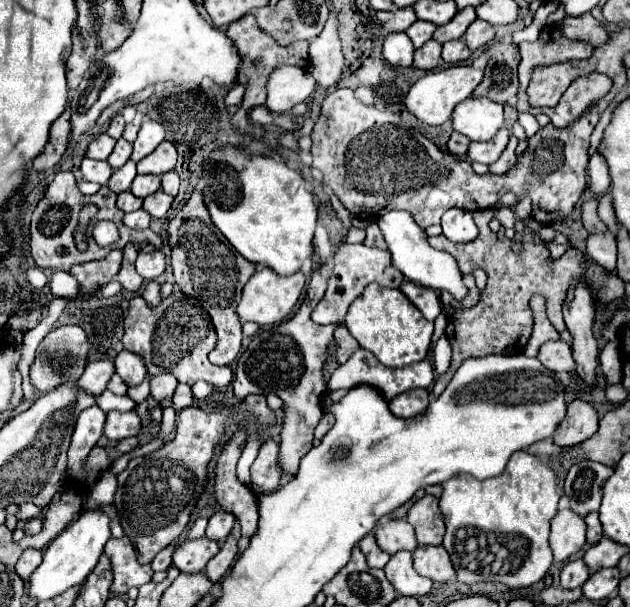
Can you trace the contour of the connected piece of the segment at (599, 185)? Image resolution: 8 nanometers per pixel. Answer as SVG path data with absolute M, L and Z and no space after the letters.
M594 153L594 157L588 163L588 191L592 197L598 197L598 195L604 195L608 187L610 187L608 165L598 153Z

